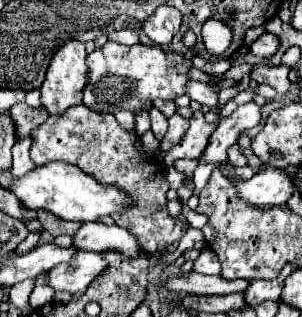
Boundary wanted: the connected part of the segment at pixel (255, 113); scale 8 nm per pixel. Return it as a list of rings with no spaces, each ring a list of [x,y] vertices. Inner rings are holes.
[[[256,103],[238,105],[238,109],[230,117],[226,117],[218,123],[216,131],[210,137],[210,145],[206,147],[206,151],[200,159],[204,163],[214,163],[214,165],[224,163],[226,149],[230,145],[234,145],[244,131],[250,131],[260,121],[262,121],[262,115],[260,115],[260,107]]]

